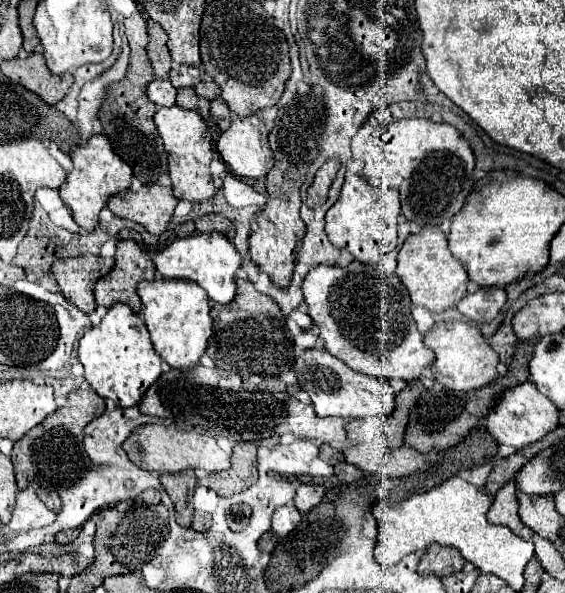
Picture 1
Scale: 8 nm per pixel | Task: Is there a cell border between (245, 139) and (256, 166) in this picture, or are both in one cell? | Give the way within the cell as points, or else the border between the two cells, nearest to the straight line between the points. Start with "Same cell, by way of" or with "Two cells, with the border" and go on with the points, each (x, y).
Same cell, by way of (250, 157)

